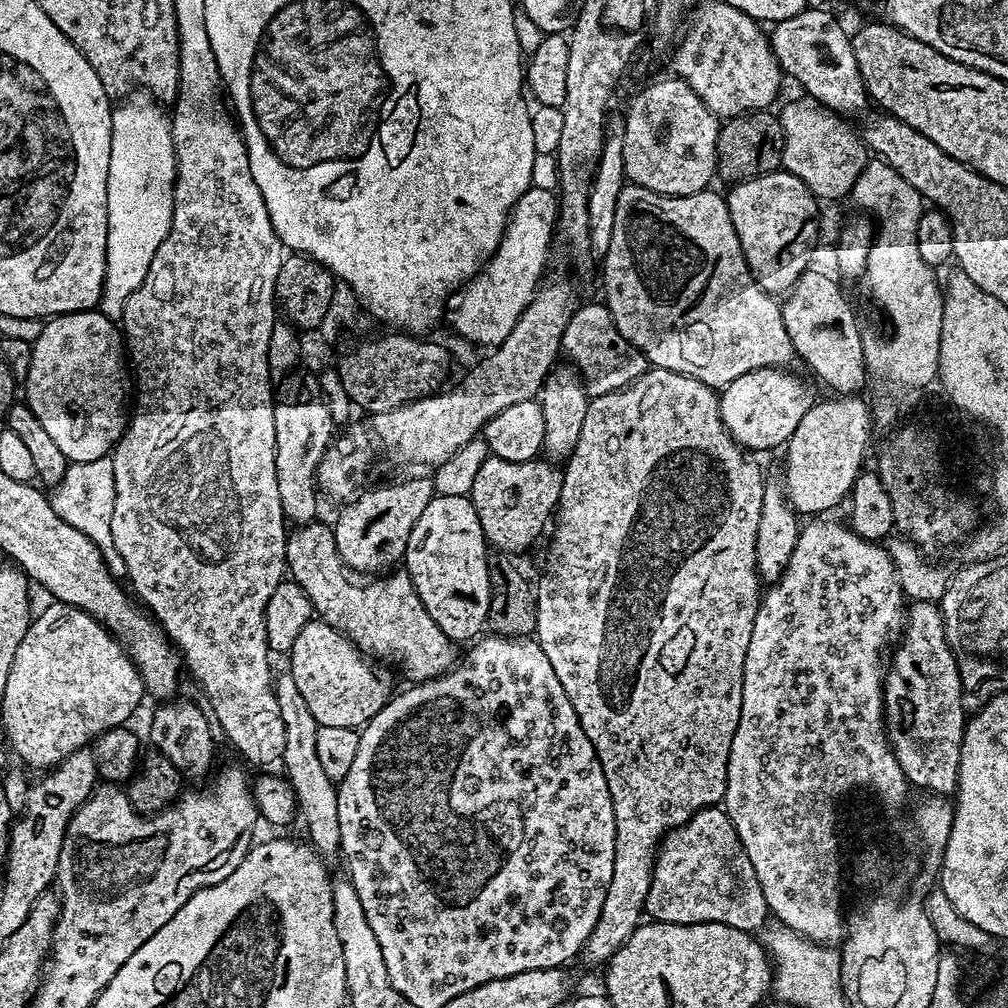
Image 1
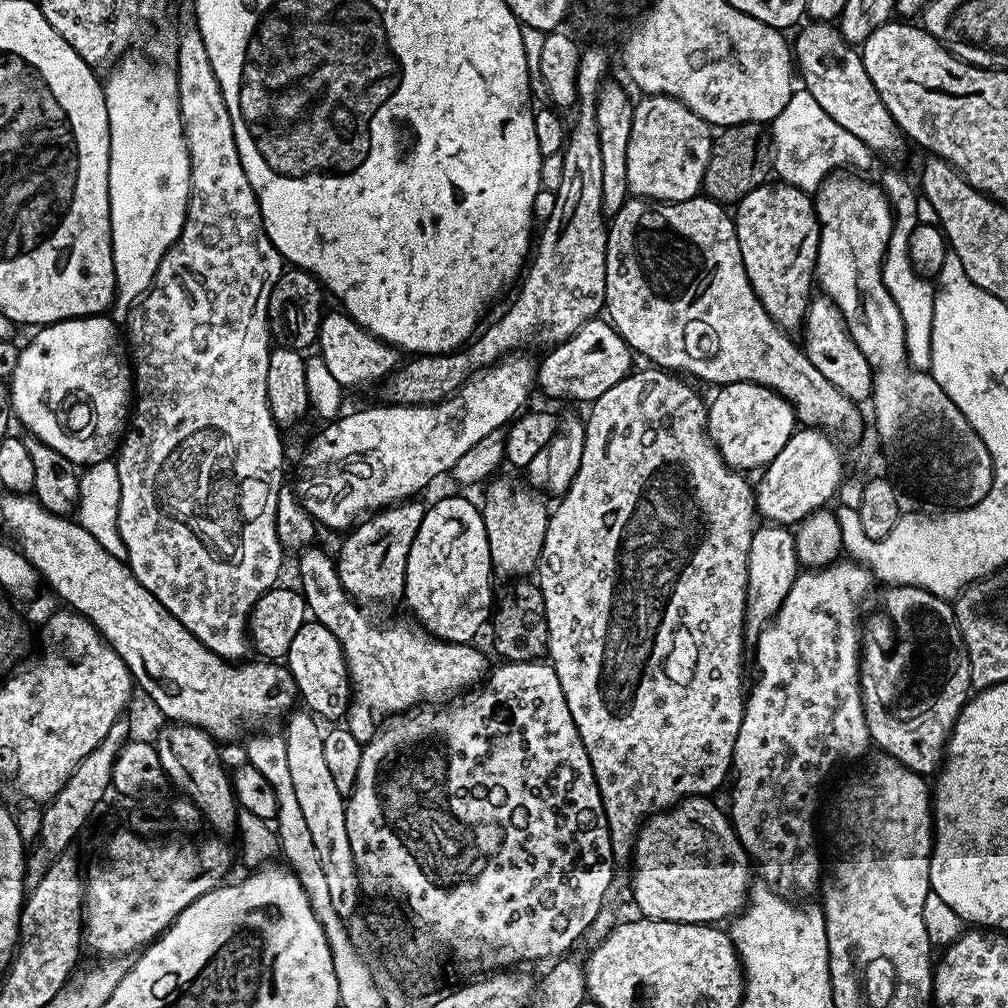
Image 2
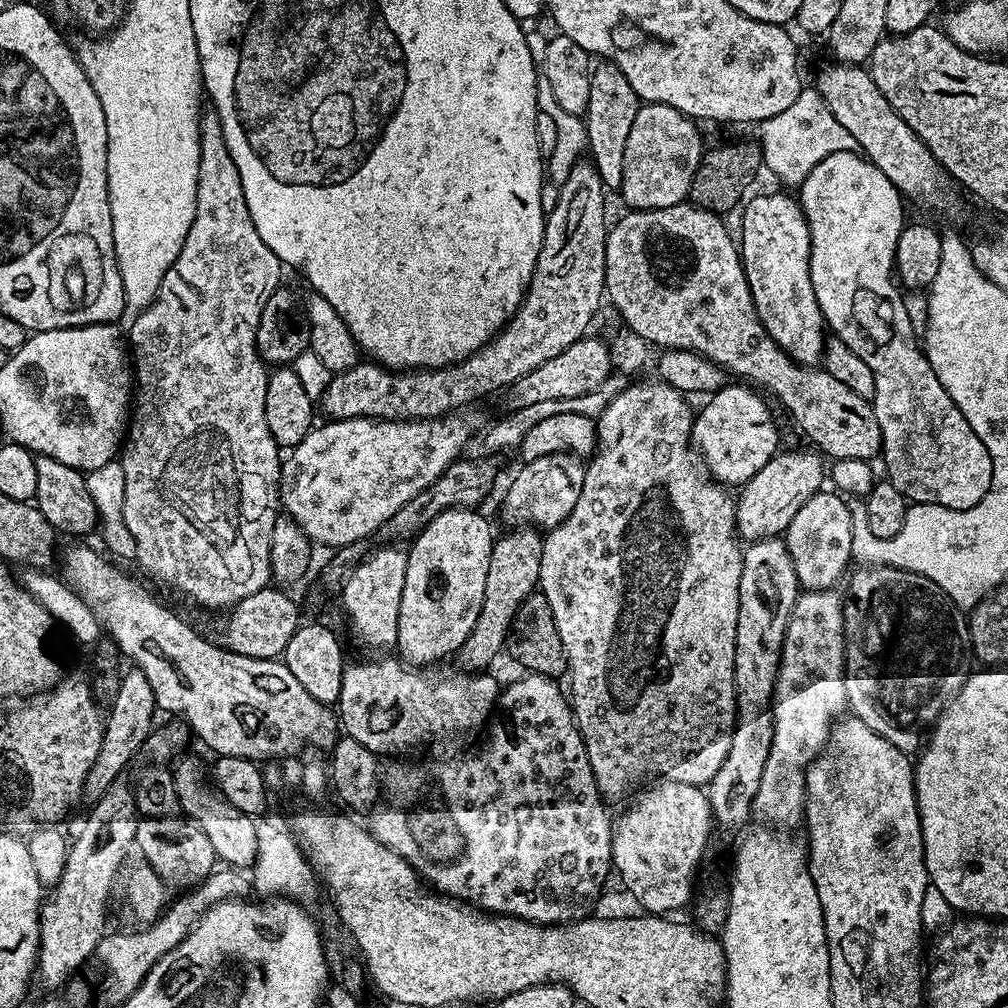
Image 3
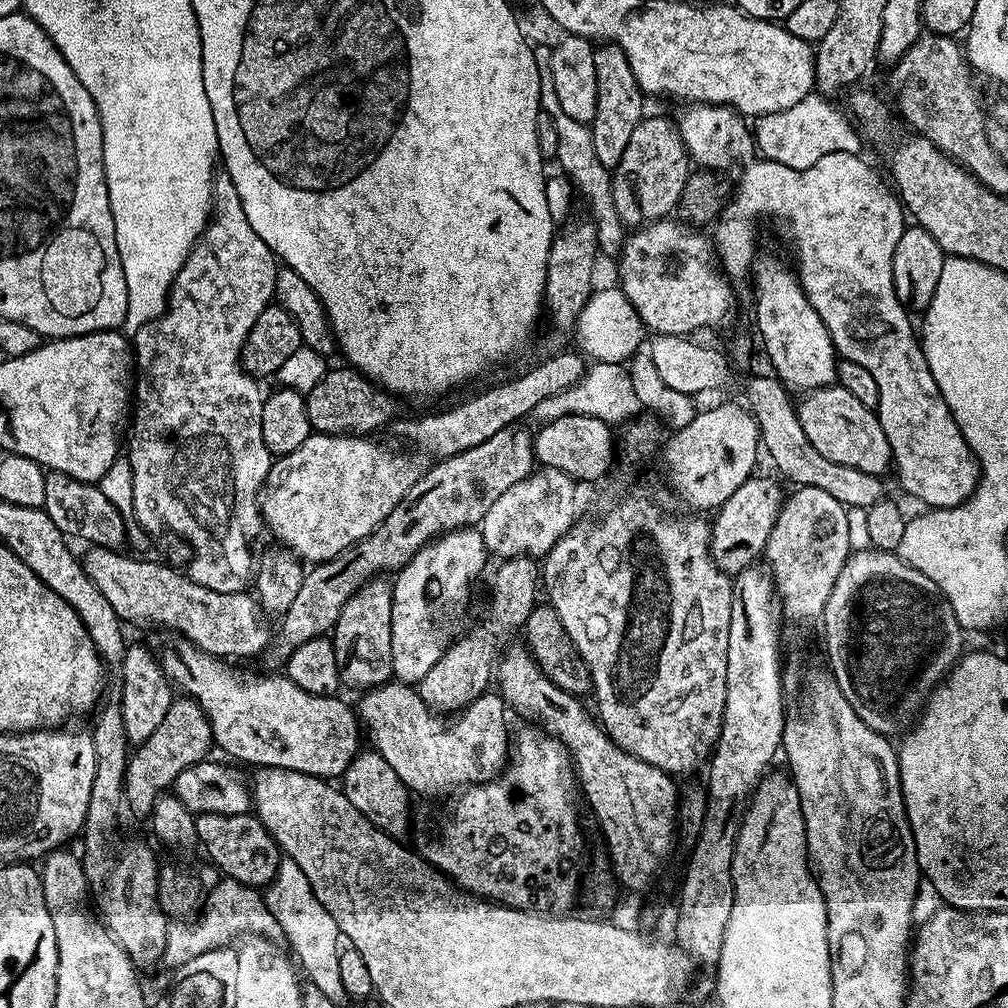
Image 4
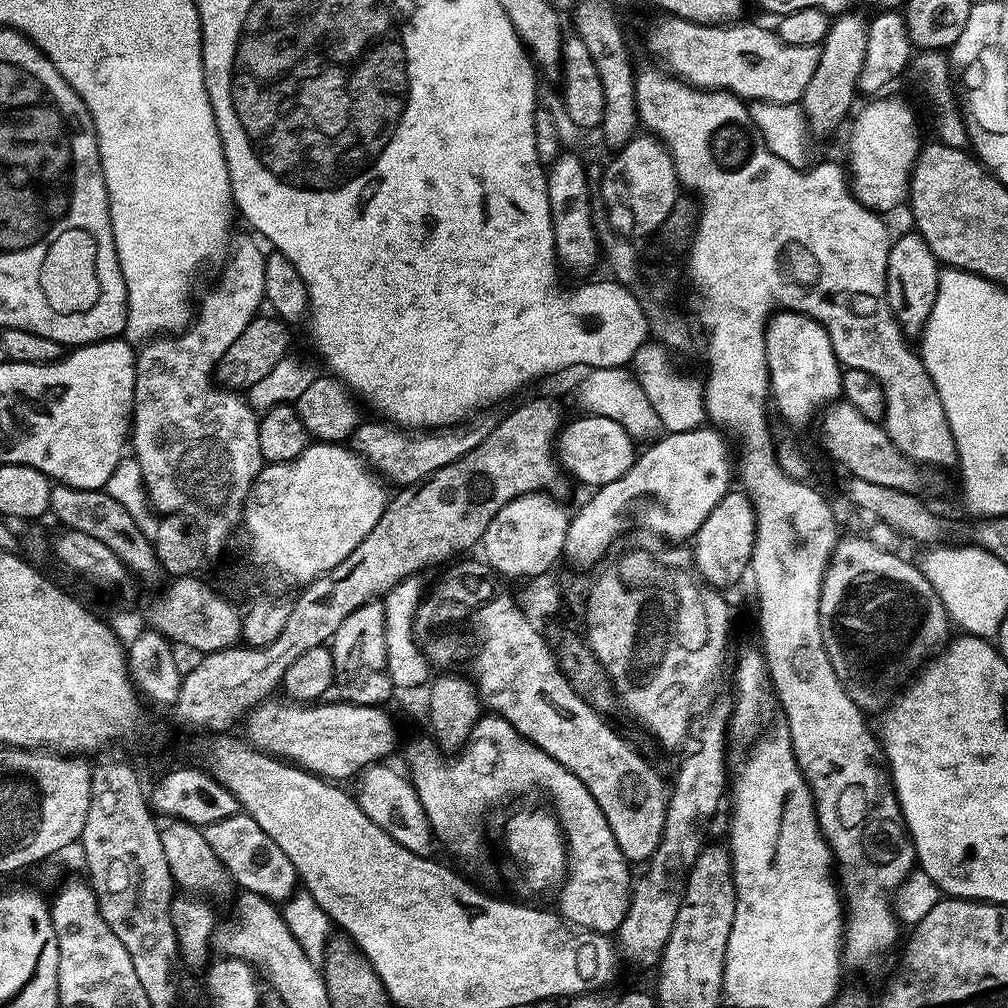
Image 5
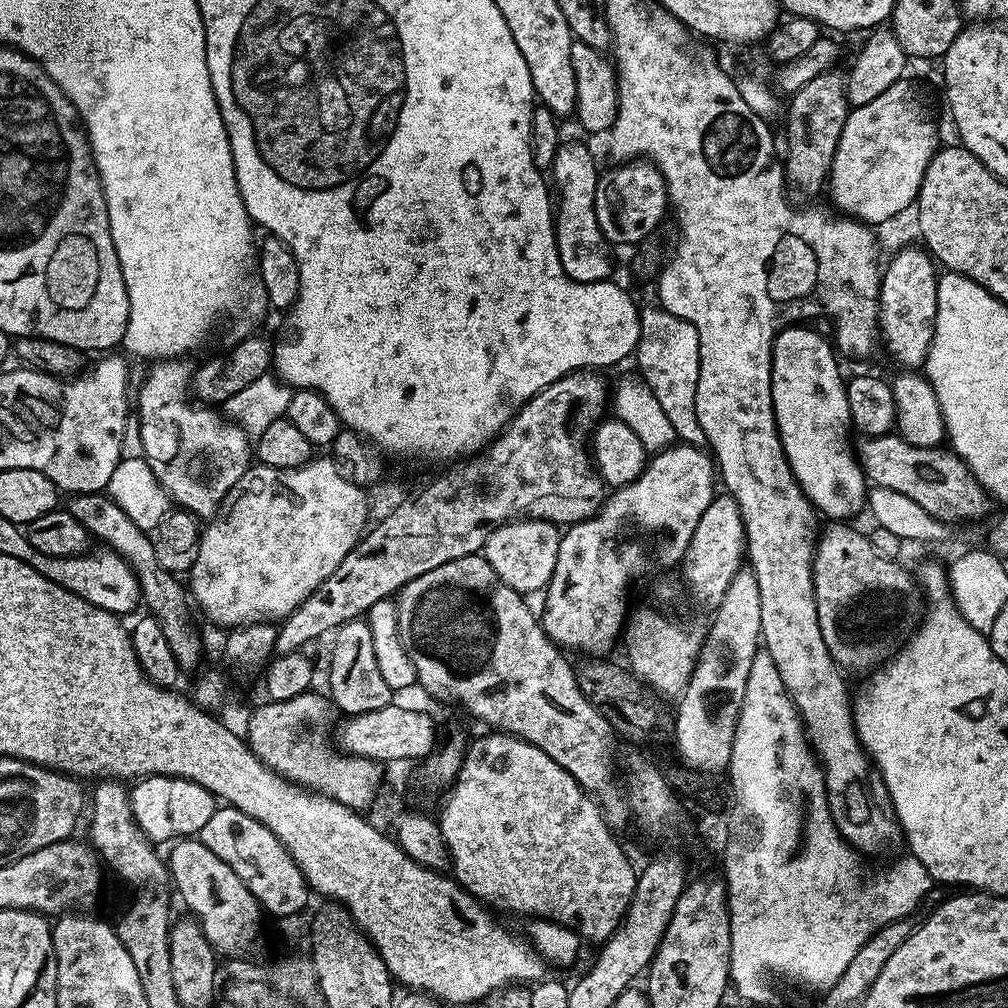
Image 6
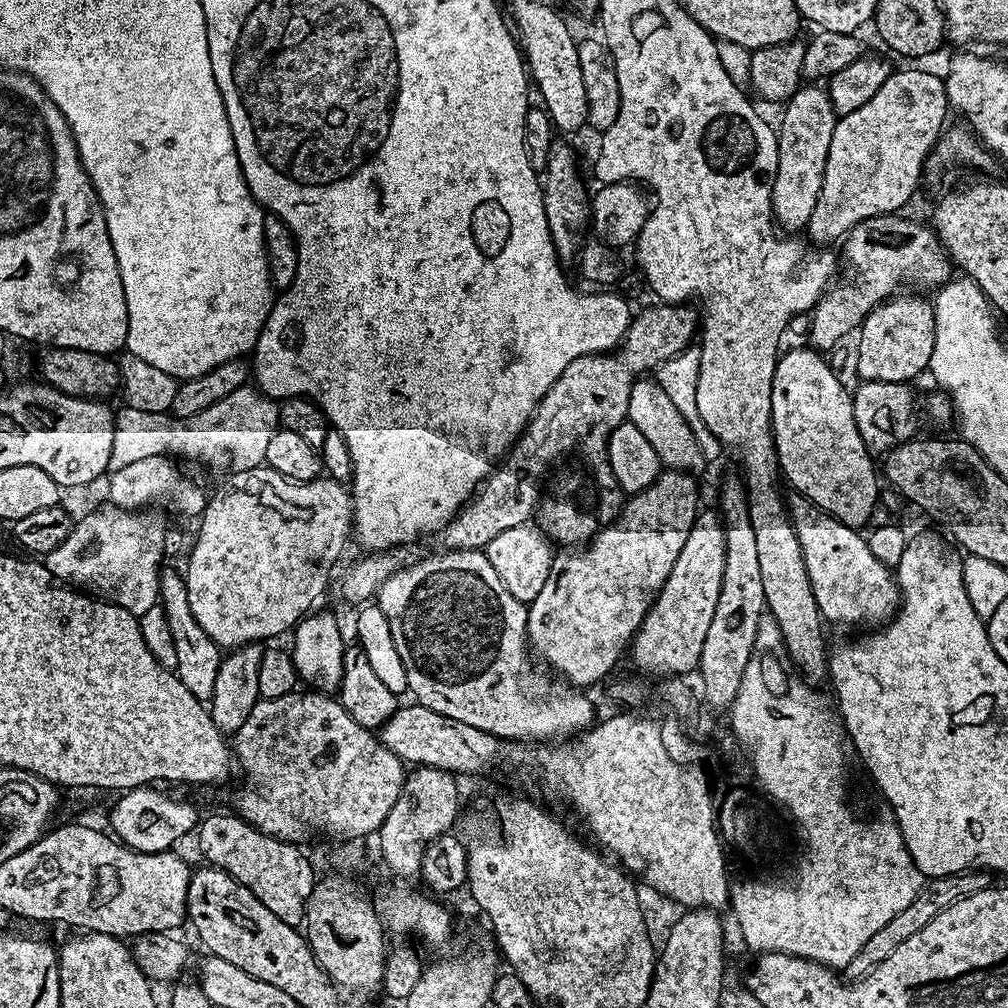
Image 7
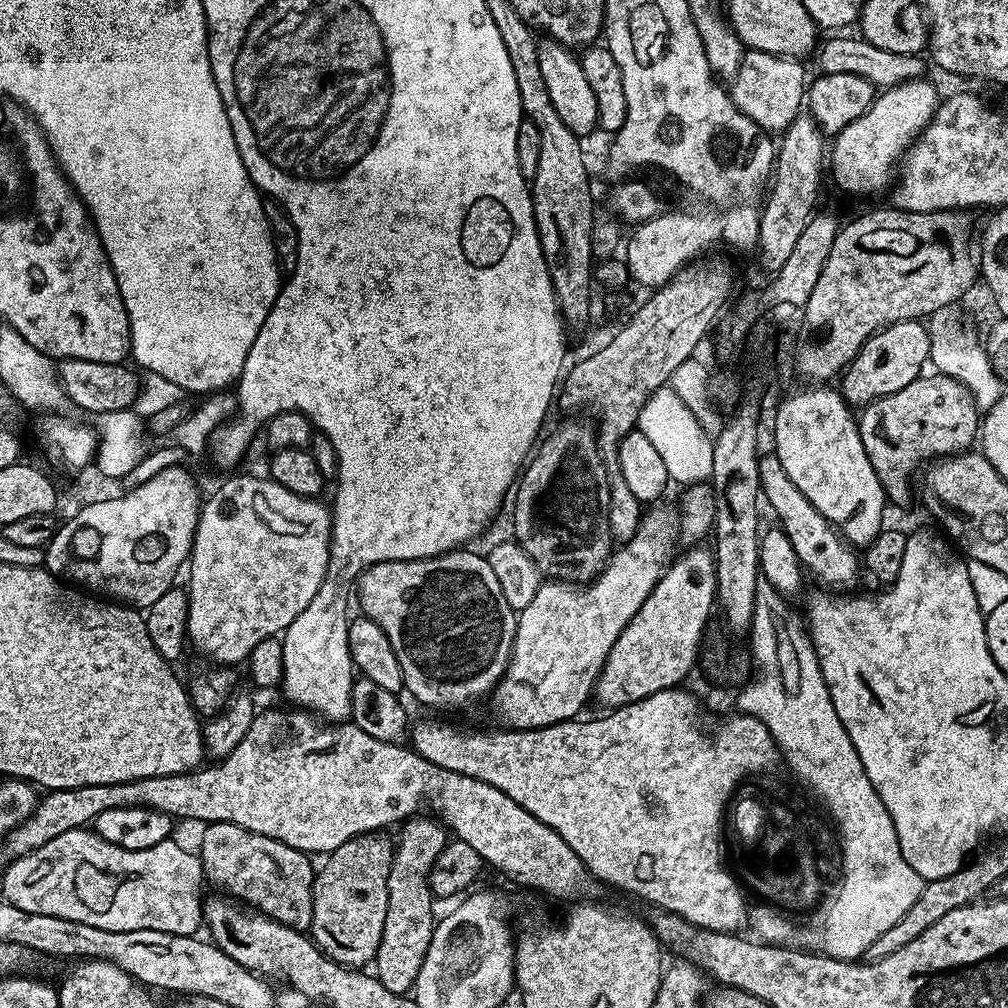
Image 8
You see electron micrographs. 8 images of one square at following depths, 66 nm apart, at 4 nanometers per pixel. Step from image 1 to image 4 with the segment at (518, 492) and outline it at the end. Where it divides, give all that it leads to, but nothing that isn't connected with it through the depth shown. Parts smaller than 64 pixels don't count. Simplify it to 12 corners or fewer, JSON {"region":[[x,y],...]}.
{"region":[[533,557],[505,559],[488,613],[418,685],[437,714],[489,691],[542,592]]}

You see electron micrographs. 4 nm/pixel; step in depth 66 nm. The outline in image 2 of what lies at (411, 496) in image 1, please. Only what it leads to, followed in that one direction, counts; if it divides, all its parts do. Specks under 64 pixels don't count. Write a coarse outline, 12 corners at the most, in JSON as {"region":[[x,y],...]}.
{"region":[[425,505],[381,508],[347,533],[336,572],[361,606],[404,595]]}

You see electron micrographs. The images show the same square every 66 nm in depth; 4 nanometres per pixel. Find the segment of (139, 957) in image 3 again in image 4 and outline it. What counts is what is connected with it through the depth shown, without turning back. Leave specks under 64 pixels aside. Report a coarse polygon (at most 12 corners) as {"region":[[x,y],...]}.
{"region":[[221,879],[194,922],[168,925],[167,955],[281,939],[253,885]]}

